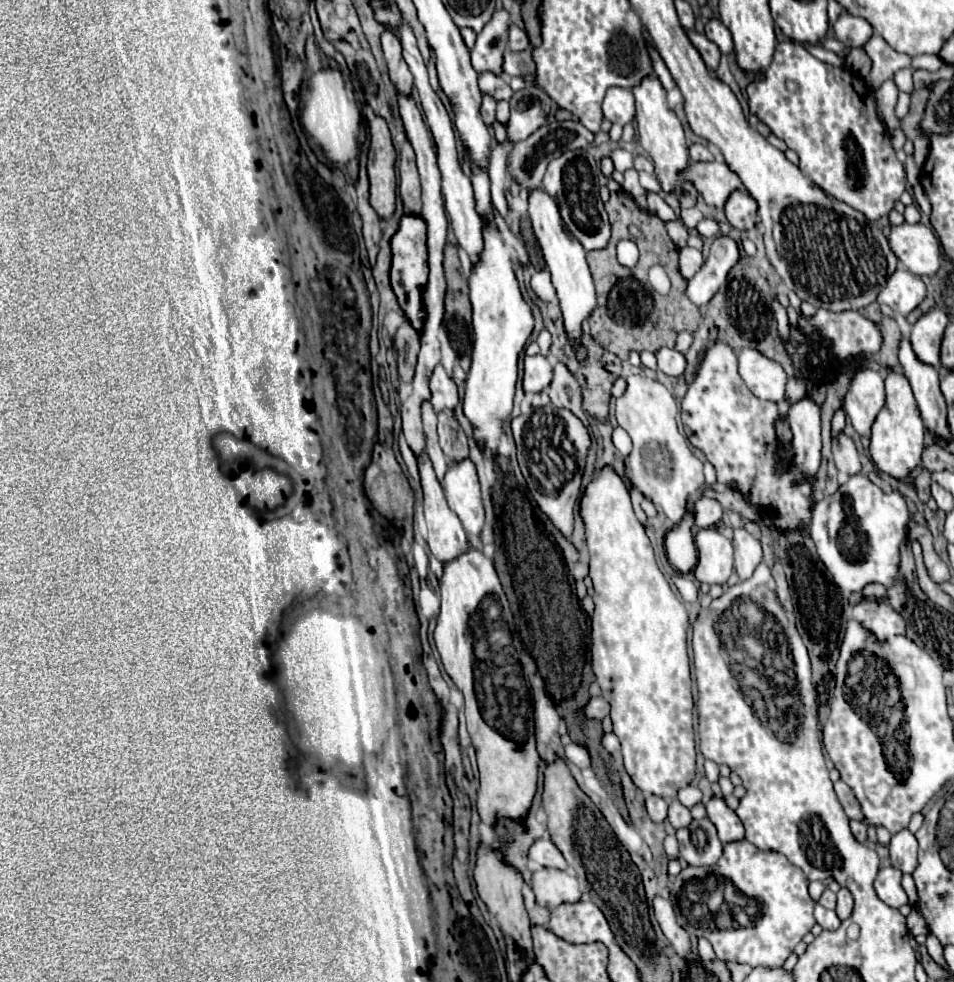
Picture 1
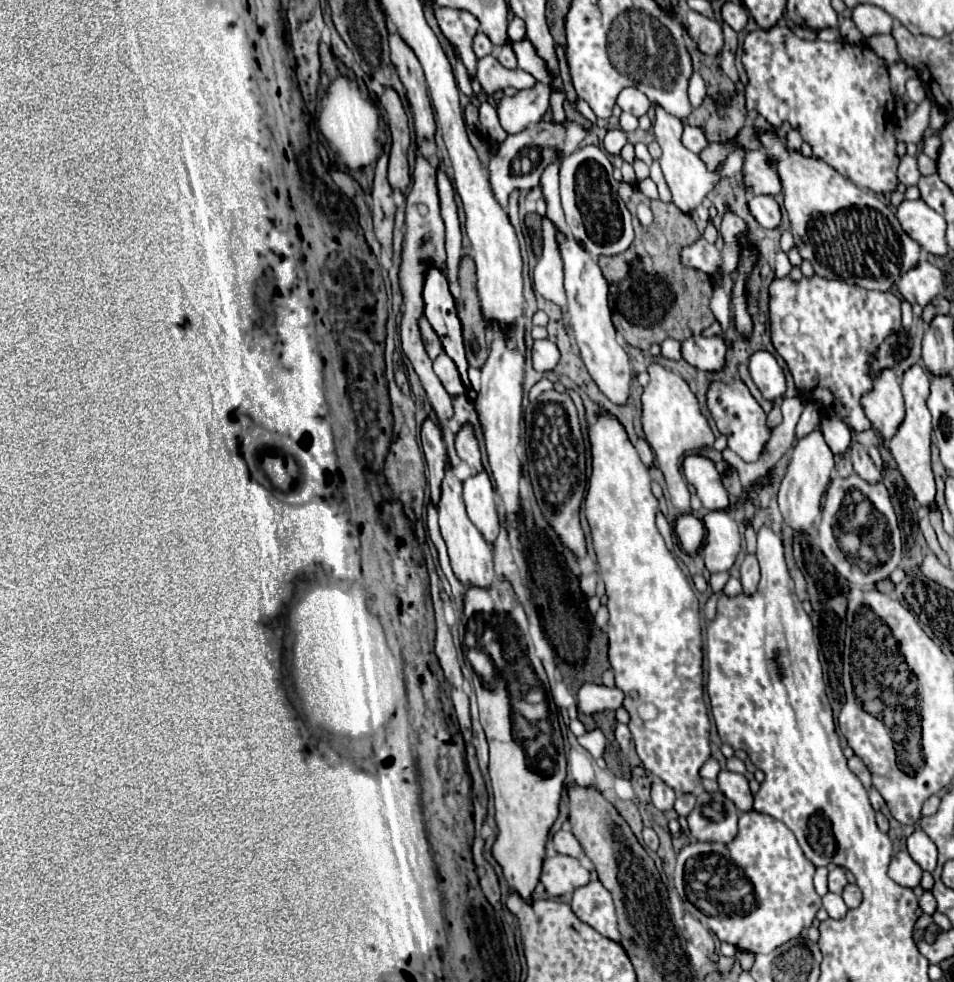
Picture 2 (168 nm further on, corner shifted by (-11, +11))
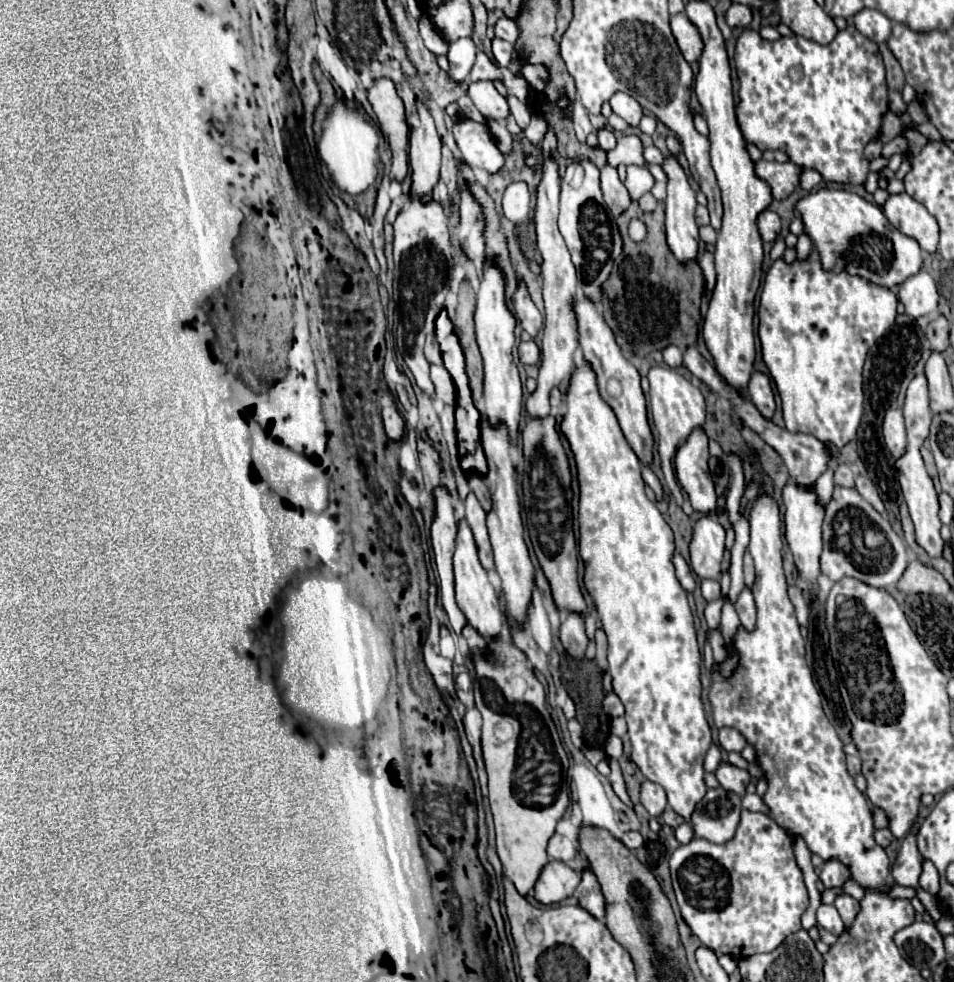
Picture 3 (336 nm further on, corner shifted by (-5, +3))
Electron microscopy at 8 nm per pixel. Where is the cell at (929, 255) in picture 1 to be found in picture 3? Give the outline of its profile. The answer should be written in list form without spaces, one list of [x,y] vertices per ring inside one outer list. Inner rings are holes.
[[[908,193],[890,195],[890,199],[884,205],[884,213],[888,221],[906,237],[912,237],[920,249],[928,253],[938,251],[938,223],[928,213],[928,209],[914,201]]]

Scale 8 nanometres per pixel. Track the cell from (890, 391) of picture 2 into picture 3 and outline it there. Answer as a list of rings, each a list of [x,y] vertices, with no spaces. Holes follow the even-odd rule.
[[[888,407],[882,419],[882,435],[886,441],[886,447],[894,457],[900,457],[906,449],[906,431],[904,431],[904,417],[900,409]]]

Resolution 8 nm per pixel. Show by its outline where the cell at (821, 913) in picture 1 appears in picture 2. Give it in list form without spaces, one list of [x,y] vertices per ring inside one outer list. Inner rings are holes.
[[[836,893],[824,895],[824,897],[822,897],[822,907],[828,911],[828,915],[830,915],[832,919],[842,919],[842,917],[846,915],[846,911],[848,911],[844,899],[842,899],[840,895],[836,895]]]

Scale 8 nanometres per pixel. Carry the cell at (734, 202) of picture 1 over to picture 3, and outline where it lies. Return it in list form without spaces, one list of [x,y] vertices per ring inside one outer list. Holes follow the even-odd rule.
[[[770,209],[762,211],[758,215],[758,231],[760,231],[764,241],[772,243],[778,237],[778,233],[780,233],[780,217],[774,211],[770,211]]]

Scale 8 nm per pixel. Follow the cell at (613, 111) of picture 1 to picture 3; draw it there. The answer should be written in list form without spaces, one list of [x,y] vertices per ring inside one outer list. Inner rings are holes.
[[[616,93],[612,99],[610,99],[610,107],[616,115],[620,115],[630,127],[638,127],[640,119],[644,117],[644,111],[640,107],[638,101],[634,101],[630,95],[626,93]]]

